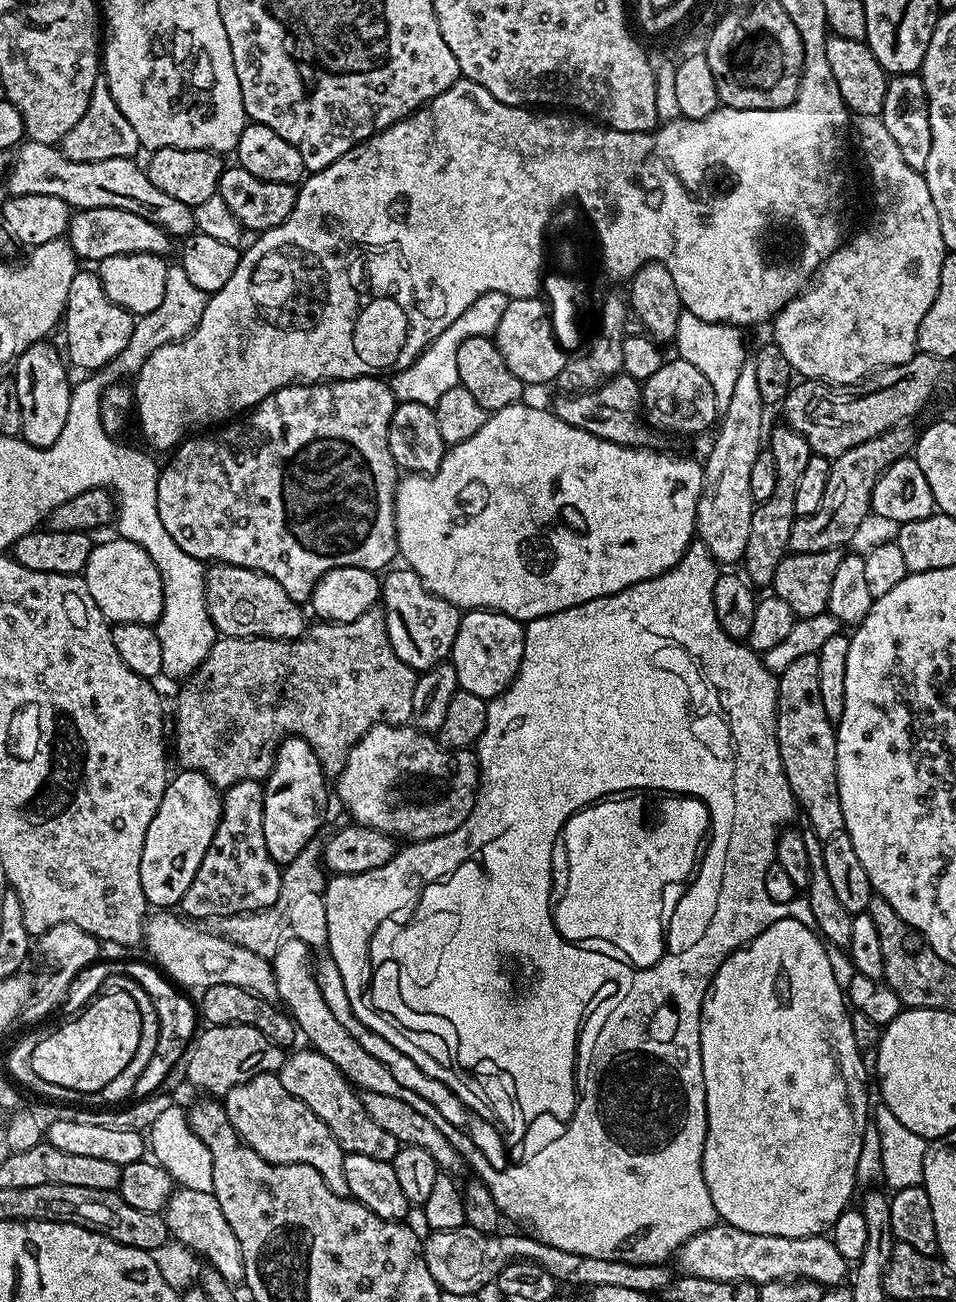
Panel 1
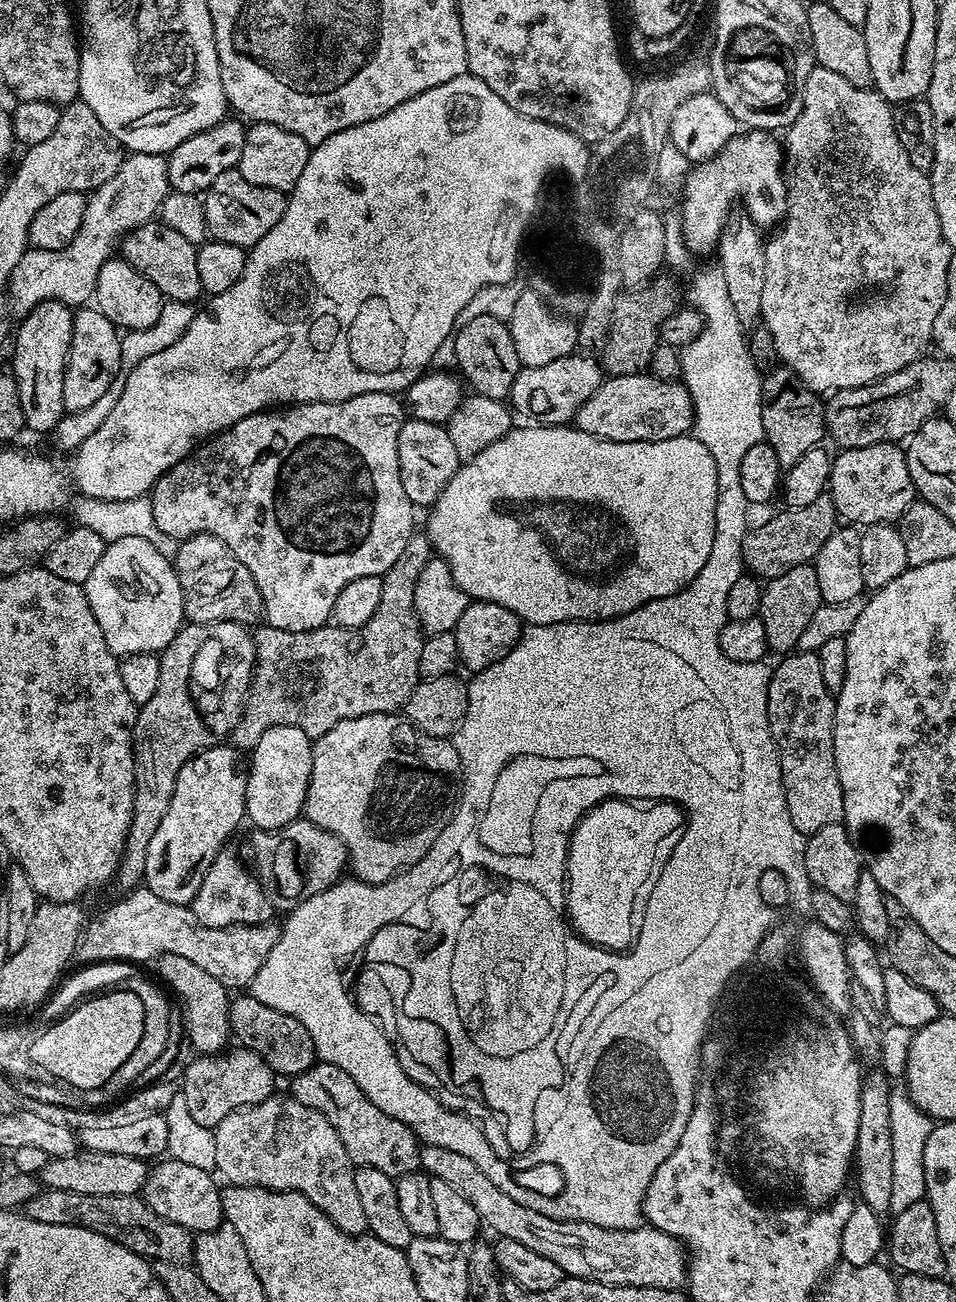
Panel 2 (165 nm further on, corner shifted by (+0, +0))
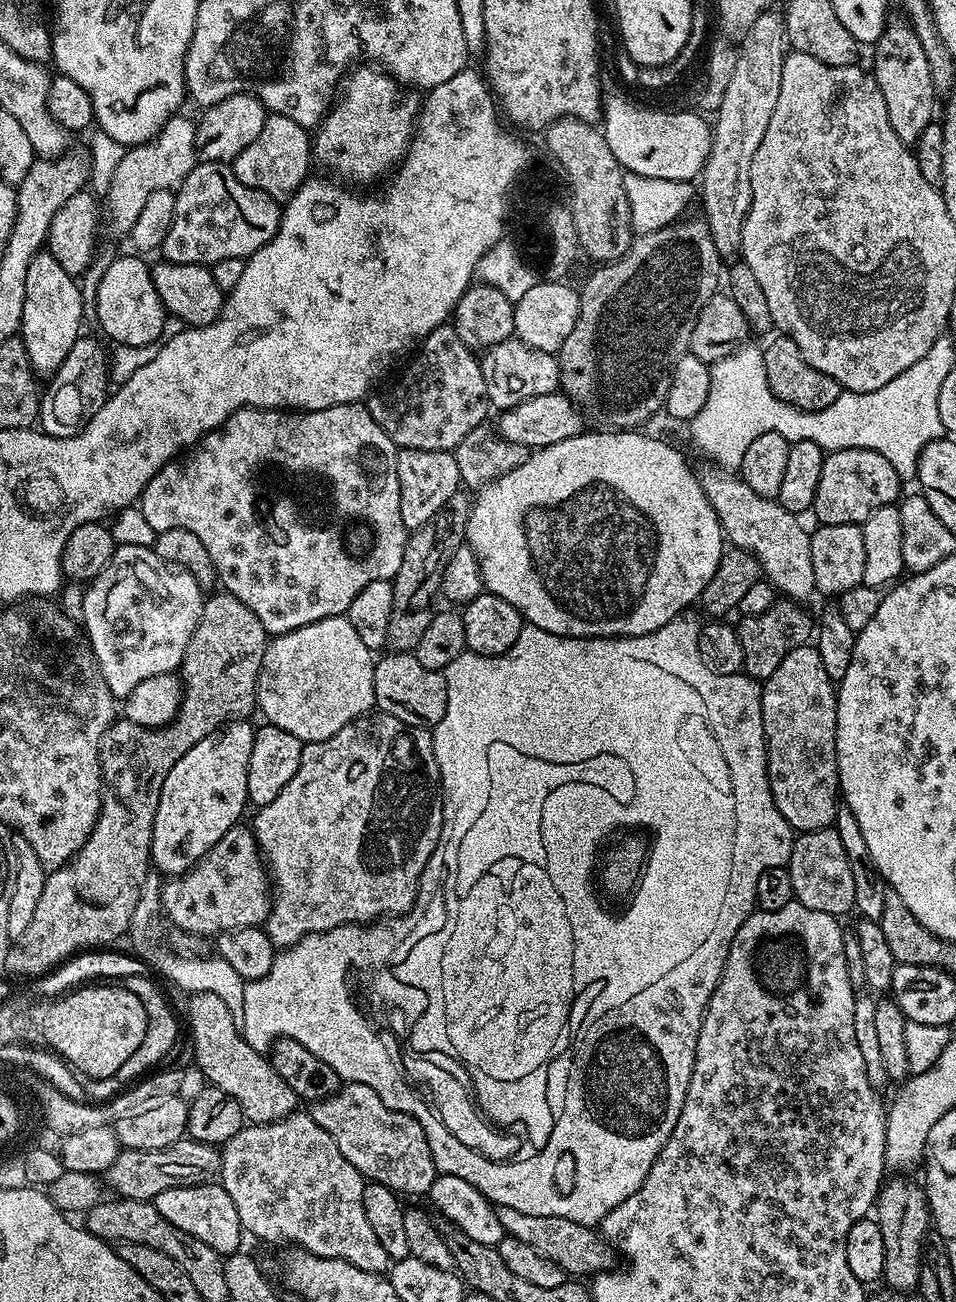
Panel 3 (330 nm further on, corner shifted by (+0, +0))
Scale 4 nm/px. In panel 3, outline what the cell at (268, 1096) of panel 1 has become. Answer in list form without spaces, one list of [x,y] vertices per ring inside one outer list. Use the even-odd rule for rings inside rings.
[[[297,1110],[281,1120],[248,1124],[238,1130],[234,1138],[222,1145],[218,1180],[226,1194],[230,1194],[234,1210],[238,1210],[243,1231],[268,1242],[290,1242],[289,1245],[304,1248],[318,1257],[345,1260],[350,1266],[358,1266],[358,1270],[383,1273],[389,1267],[386,1250],[382,1250],[362,1206],[364,1177],[346,1162],[334,1138],[307,1111]]]

